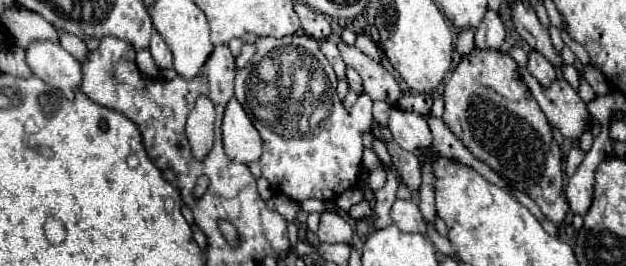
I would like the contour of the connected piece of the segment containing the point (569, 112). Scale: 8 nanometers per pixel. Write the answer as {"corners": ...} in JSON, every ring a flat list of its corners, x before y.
{"corners":[[519,69,519,75,525,79,529,91,537,99,549,123,557,127,563,137,579,139,589,129,591,115,587,111,587,105,565,79,555,81,551,87,545,89,527,69]]}

